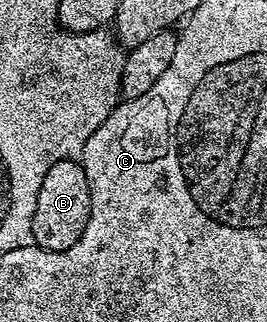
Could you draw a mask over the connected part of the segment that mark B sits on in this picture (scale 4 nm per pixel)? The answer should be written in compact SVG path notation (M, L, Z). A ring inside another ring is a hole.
M80 159L60 160L47 170L47 178L39 186L39 198L33 219L33 244L47 250L67 250L83 238L91 218L91 186Z

